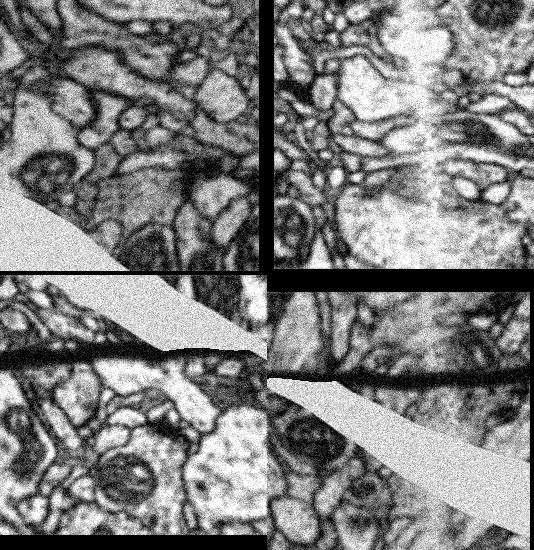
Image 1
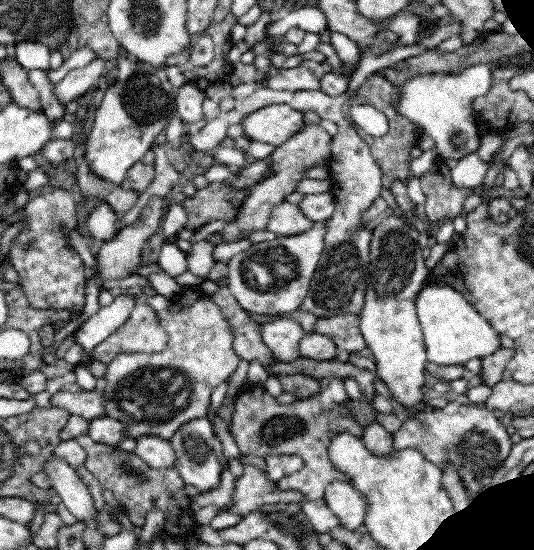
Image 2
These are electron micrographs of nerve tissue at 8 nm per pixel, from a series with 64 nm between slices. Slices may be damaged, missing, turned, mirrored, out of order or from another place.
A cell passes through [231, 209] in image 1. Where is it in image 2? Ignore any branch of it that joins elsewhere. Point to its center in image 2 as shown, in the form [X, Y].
[289, 222]

